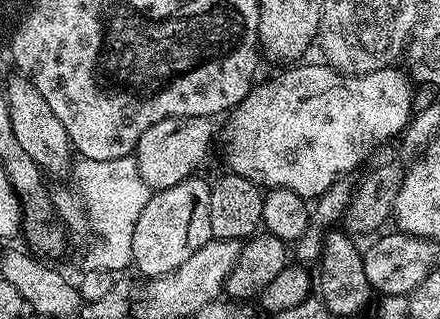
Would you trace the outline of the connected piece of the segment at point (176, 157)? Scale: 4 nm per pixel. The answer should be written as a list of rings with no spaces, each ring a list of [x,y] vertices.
[[[180,116],[155,122],[155,126],[151,126],[151,130],[147,130],[137,143],[135,159],[139,166],[139,178],[143,178],[153,192],[162,192],[190,179],[196,173],[193,171],[204,162],[213,140],[215,142],[213,124],[214,121],[207,116]]]

